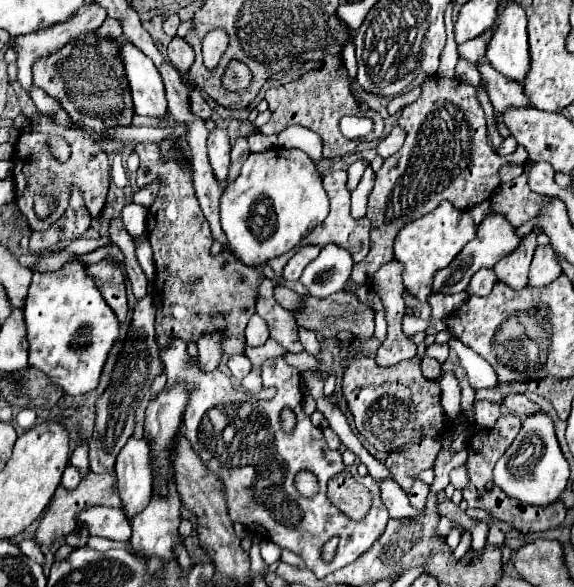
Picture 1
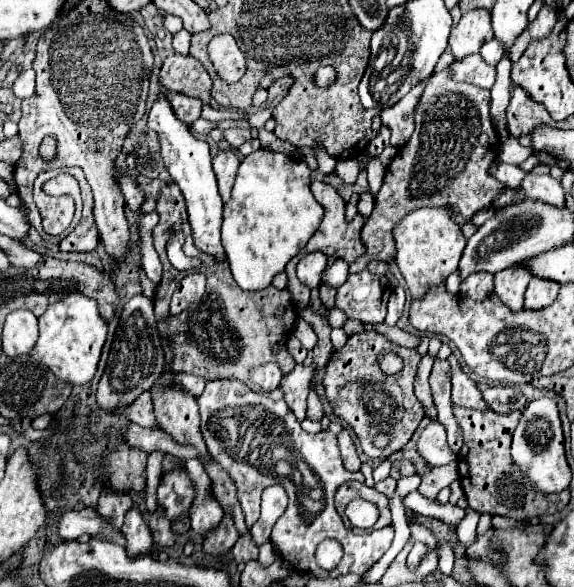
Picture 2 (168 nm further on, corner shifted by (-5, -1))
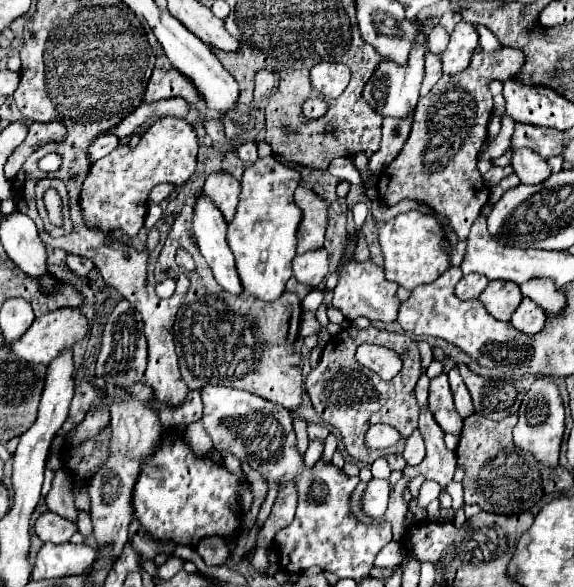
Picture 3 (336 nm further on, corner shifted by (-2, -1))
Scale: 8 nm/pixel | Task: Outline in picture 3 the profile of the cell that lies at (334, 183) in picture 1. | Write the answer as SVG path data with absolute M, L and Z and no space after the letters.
M298 187L294 193L294 203L302 209L302 221L298 225L298 253L320 249L326 239L328 207L310 189Z

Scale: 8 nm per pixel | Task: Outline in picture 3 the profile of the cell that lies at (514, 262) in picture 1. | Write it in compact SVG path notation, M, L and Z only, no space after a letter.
M490 281L484 293L480 295L480 303L498 321L508 321L512 313L518 309L520 301L522 301L520 287L510 281Z

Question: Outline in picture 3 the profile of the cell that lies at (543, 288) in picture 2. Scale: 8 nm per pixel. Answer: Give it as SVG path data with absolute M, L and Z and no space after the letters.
M522 299L520 307L510 319L510 325L524 335L536 335L536 331L542 331L544 321L546 321L544 311L530 299Z

